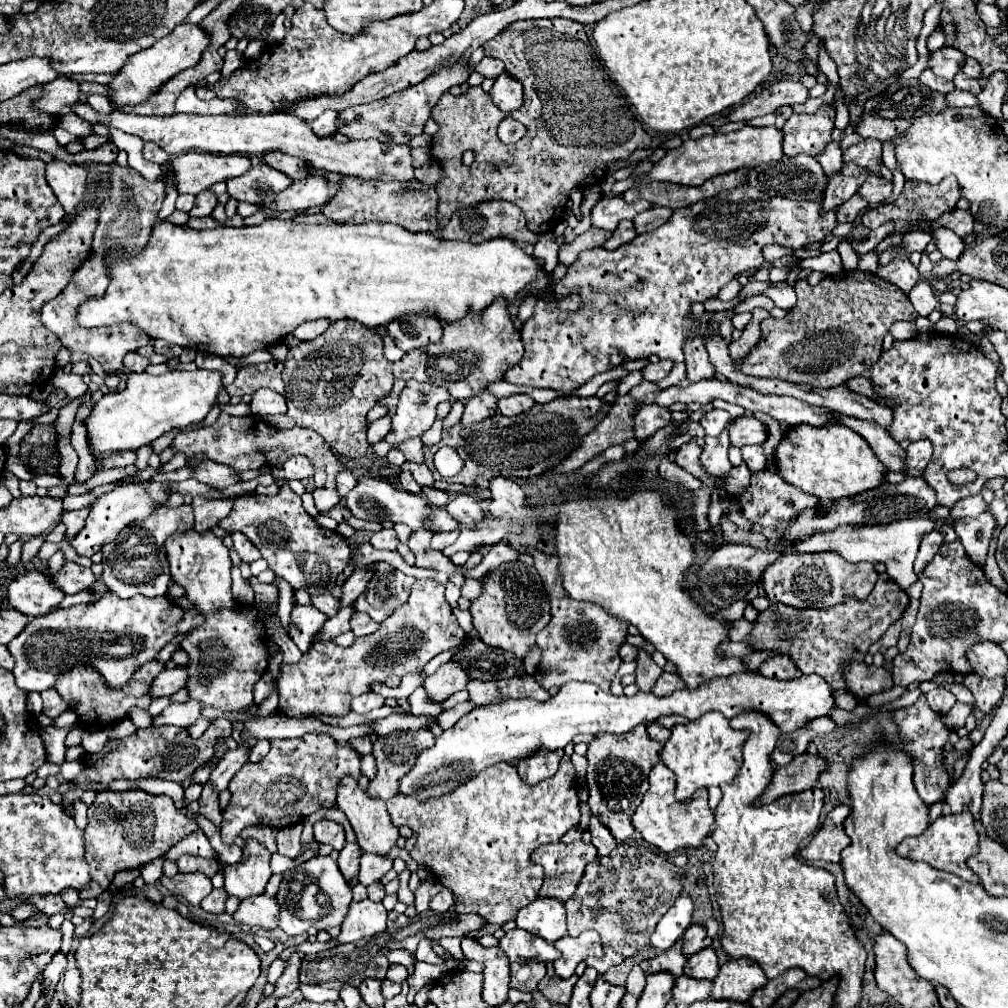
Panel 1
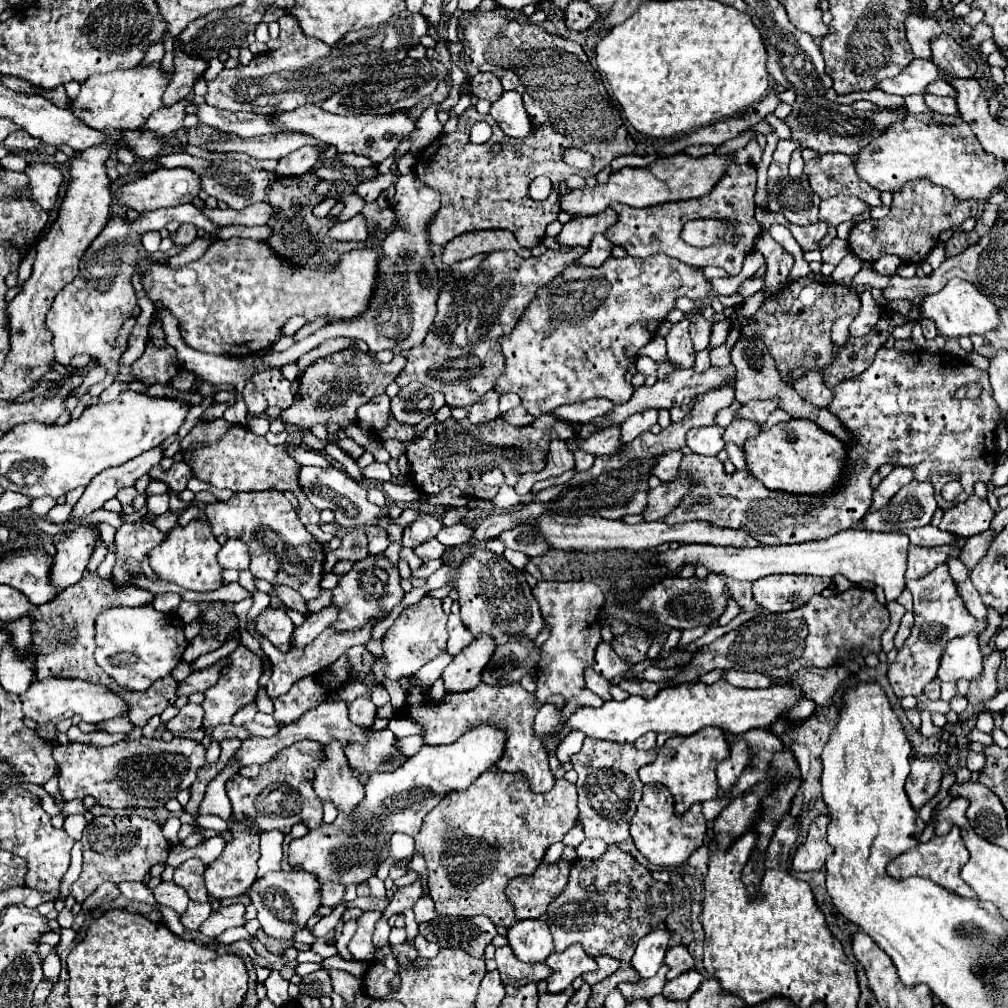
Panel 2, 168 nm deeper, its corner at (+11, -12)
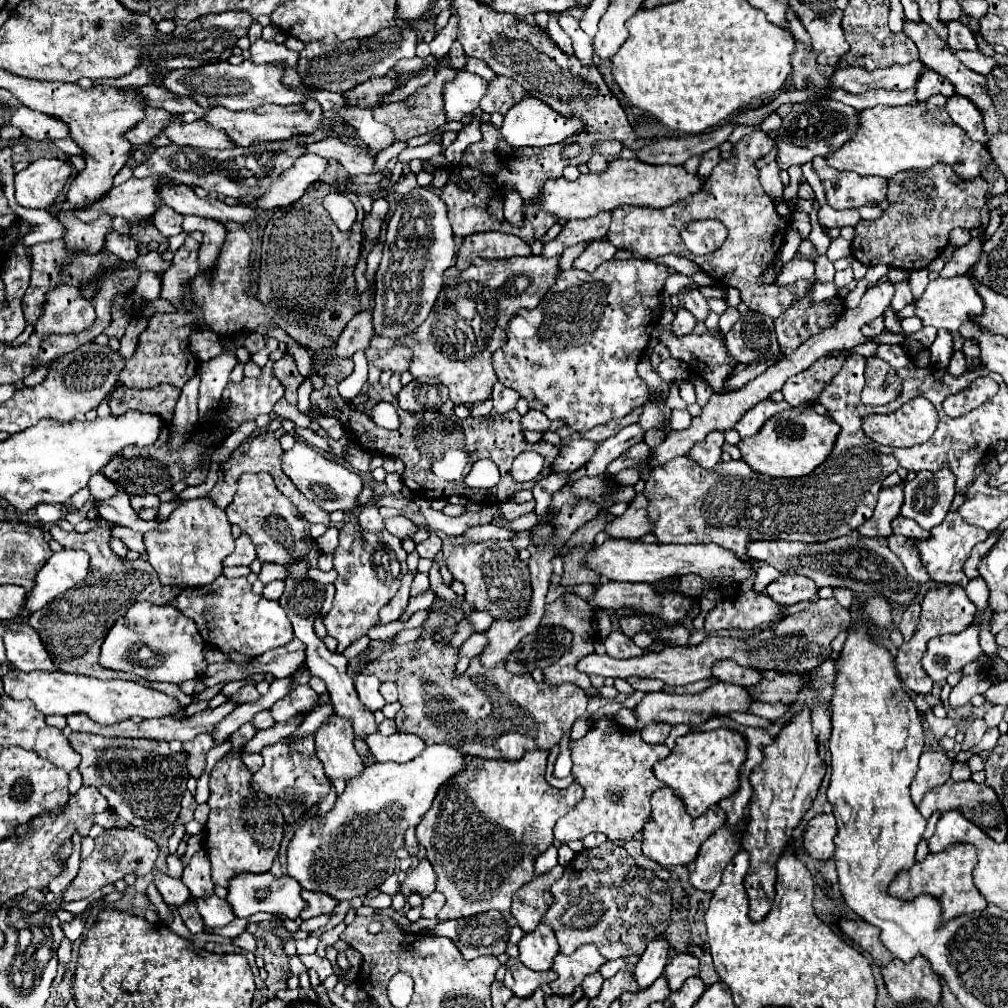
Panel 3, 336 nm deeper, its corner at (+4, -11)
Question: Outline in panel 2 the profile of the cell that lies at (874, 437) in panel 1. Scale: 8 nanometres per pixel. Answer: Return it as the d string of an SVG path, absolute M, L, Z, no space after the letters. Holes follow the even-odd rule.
M743 334L739 336L739 340L735 342L733 350L731 350L731 362L735 366L735 372L737 372L737 382L735 382L735 396L739 402L749 402L749 400L765 400L769 396L779 396L781 404L779 408L787 410L793 418L807 418L807 420L813 420L817 422L819 426L823 426L823 430L831 432L833 436L837 436L841 442L845 444L851 444L851 434L847 434L847 430L843 430L843 426L839 426L839 420L825 408L819 408L819 406L813 406L805 400L799 398L799 394L795 392L793 386L785 384L779 380L779 370L775 366L775 360L771 358L767 346L763 344L761 338L745 338Z

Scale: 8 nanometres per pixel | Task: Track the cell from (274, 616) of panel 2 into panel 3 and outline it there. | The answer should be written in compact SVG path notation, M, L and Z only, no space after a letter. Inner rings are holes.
M220 575L212 585L204 589L184 589L176 597L176 607L198 625L206 643L222 651L238 651L248 657L258 657L264 651L282 647L294 639L290 619L278 601L268 601L262 595L254 595L246 577L228 579ZM204 591L216 591L214 597L204 597Z

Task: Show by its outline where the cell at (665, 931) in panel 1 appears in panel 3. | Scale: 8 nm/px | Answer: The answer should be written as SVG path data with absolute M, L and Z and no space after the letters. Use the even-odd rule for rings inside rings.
M656 937L640 955L640 961L634 967L634 977L640 989L650 987L664 973L664 967L668 961L668 949L670 949L668 941L664 937Z

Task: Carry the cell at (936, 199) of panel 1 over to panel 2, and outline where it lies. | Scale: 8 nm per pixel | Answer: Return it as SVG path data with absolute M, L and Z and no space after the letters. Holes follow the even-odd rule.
M919 178L919 180L907 182L899 192L893 194L893 204L885 218L855 224L847 242L853 254L863 262L877 260L879 252L885 250L887 254L899 256L907 264L917 264L925 260L925 256L937 246L939 234L943 230L949 230L975 214L977 214L975 200L957 202L951 190Z

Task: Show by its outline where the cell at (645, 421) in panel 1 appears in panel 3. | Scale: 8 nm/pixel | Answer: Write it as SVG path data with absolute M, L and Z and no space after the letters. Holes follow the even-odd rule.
M576 437L572 441L568 441L562 449L560 449L560 455L558 459L554 461L552 469L556 473L572 473L574 469L580 469L582 465L586 465L586 461L594 455L594 449L596 449L596 441L586 441L582 437Z

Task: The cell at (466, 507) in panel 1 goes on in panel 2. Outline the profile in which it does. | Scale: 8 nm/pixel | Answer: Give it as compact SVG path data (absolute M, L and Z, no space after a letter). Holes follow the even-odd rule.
M725 384L721 388L715 388L707 394L699 394L693 402L693 410L681 420L673 422L671 426L663 428L659 434L651 434L649 430L635 438L635 442L629 442L627 446L619 448L611 456L599 456L595 458L595 464L589 470L577 472L569 482L557 484L551 488L545 488L535 494L535 498L525 504L517 512L505 512L505 514L489 514L481 524L475 526L475 538L477 540L491 540L497 538L501 532L509 530L515 526L515 522L523 522L525 518L539 518L543 514L547 516L601 516L609 520L619 520L625 514L641 514L647 506L647 478L651 476L651 466L655 464L657 456L667 452L667 450L679 450L685 446L685 434L691 428L701 428L701 426L711 426L715 424L715 414L735 400L735 388L731 384Z

